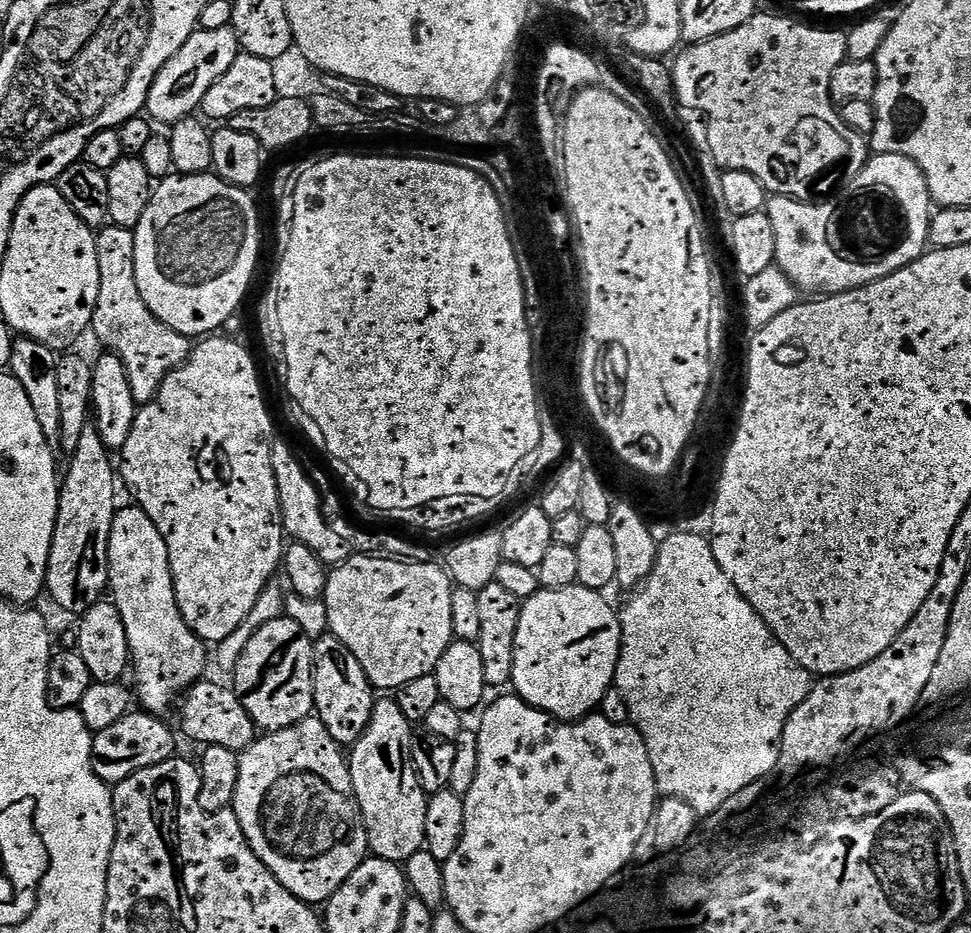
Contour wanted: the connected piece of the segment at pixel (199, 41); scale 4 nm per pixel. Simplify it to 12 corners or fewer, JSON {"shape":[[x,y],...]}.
{"shape":[[231,26],[197,30],[152,83],[146,112],[171,126],[234,66]]}

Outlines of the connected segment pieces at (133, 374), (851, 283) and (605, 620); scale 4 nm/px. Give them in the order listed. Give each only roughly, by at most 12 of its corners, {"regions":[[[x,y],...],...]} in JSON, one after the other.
{"regions":[[[131,228],[96,237],[91,331],[126,366],[137,406],[194,344],[142,302]],[[902,154],[846,198],[772,196],[776,264],[837,296],[929,247],[934,201]],[[595,588],[523,601],[511,687],[565,722],[599,709],[620,618]]]}

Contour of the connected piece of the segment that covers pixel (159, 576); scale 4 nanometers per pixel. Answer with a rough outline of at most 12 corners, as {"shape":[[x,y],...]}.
{"shape":[[139,506],[110,530],[108,588],[143,711],[207,673],[170,554]]}

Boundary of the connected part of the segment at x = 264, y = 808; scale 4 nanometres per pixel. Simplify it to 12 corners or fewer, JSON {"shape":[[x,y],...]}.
{"shape":[[319,718],[239,753],[257,858],[323,905],[370,852]]}

